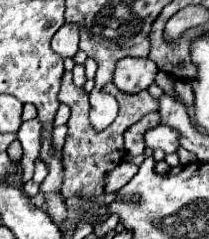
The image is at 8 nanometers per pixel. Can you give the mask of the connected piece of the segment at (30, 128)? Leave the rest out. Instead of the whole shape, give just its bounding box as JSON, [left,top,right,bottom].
[19,120,41,184]

